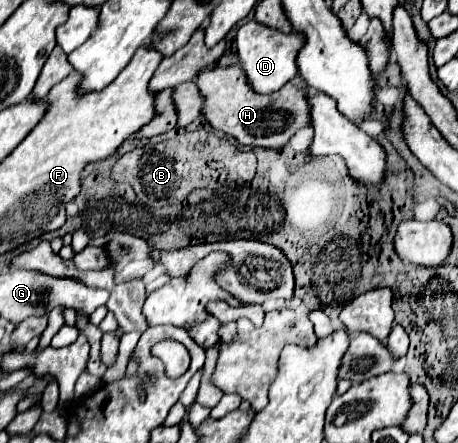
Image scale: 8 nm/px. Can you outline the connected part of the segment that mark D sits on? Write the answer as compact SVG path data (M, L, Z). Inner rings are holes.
M251 20L237 30L235 42L237 42L239 66L243 68L247 84L255 94L273 94L281 90L291 78L295 78L297 72L295 58L297 58L297 50L301 48L301 34L295 32L281 34L279 30L259 26L259 22Z

